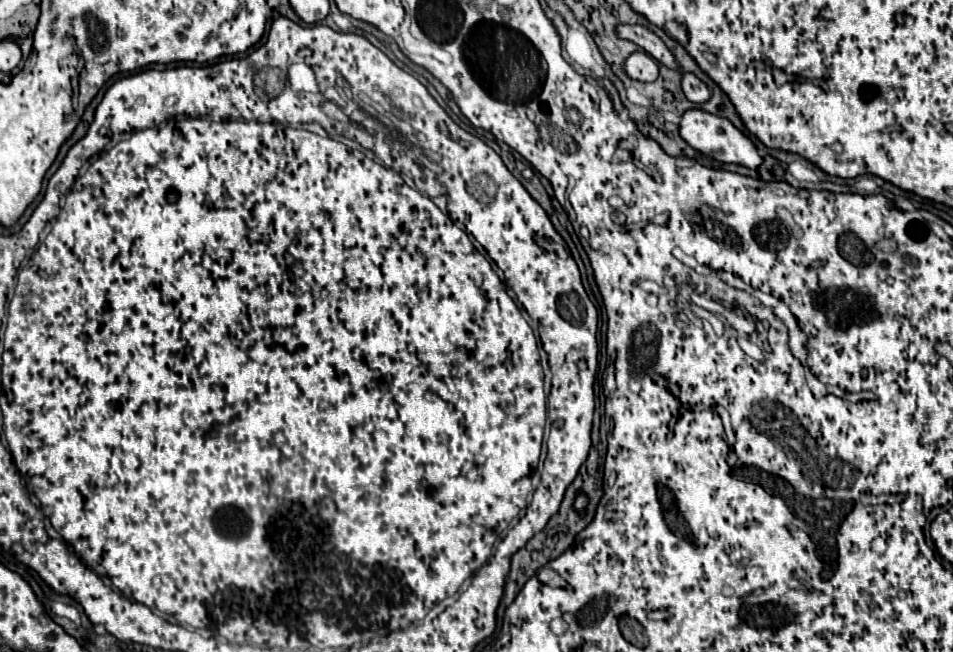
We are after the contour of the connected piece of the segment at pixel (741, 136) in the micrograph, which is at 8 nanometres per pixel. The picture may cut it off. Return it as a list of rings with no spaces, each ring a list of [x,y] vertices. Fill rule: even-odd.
[[[688,110],[684,116],[682,116],[682,122],[680,122],[680,136],[692,146],[696,148],[698,152],[718,160],[718,162],[724,162],[724,164],[740,164],[740,166],[746,166],[746,168],[758,168],[764,158],[758,154],[754,142],[742,132],[738,130],[728,118],[720,118],[720,116],[714,116],[706,110]]]

